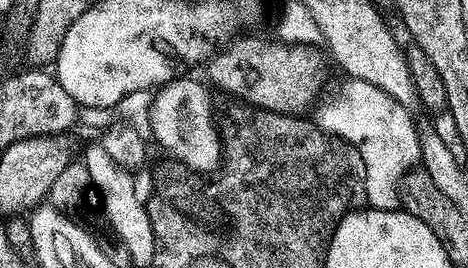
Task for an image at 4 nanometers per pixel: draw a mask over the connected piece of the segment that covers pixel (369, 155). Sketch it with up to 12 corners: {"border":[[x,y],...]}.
{"border":[[356,79],[318,124],[362,155],[369,206],[419,164],[409,108]]}

